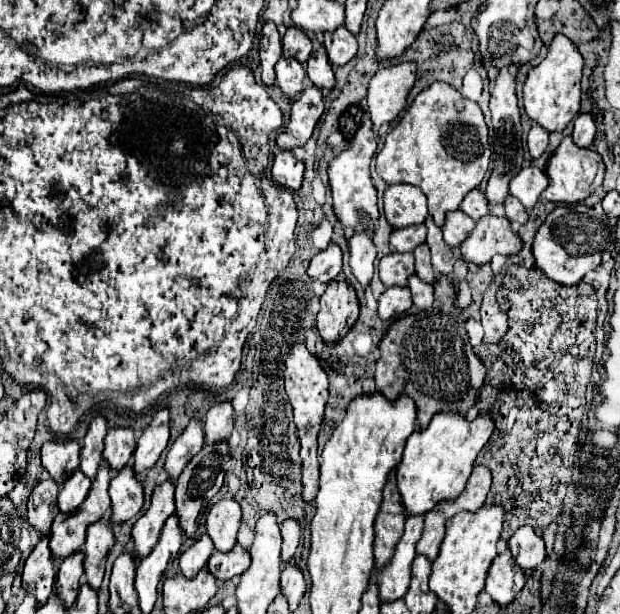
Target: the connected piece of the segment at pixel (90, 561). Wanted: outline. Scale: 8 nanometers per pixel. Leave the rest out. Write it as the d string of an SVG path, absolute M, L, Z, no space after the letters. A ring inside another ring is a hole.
M105 516L105 520L99 520L97 524L89 526L85 548L83 548L85 580L93 590L99 590L101 586L103 572L105 572L105 558L111 546L113 546L113 526L107 524L107 516Z

